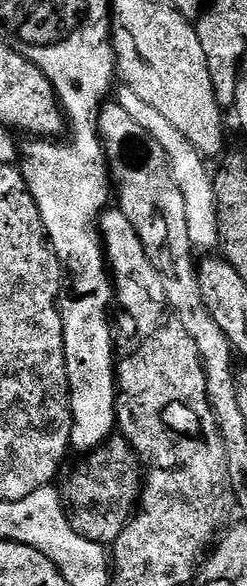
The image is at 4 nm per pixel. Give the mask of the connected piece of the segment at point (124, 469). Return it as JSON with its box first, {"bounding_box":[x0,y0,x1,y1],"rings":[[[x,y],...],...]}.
{"bounding_box":[60,436,144,544],"rings":[[[111,436],[89,451],[86,458],[60,486],[66,515],[80,536],[93,542],[113,544],[134,517],[142,497],[144,463],[127,438]]]}

